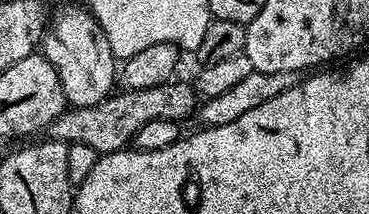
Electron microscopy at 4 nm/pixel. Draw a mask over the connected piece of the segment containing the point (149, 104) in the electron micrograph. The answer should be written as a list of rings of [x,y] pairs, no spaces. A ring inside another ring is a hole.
[[[172,80],[157,88],[123,88],[92,106],[64,109],[63,113],[47,126],[46,137],[52,142],[89,144],[89,148],[93,148],[99,155],[128,149],[134,143],[138,130],[149,124],[149,120],[173,120],[182,123],[183,118],[189,117],[190,114],[192,117],[196,113],[197,91],[194,85],[187,83],[186,86],[179,81]]]

